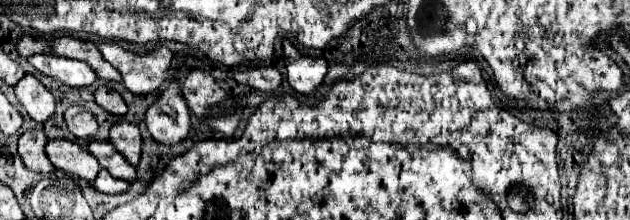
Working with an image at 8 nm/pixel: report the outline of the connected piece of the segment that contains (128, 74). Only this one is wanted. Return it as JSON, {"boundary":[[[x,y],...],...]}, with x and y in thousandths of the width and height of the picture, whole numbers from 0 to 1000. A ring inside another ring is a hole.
{"boundary":[[[186,195],[157,205],[163,259],[192,332],[198,395],[211,432],[240,432],[259,377],[271,314],[275,241],[265,214],[252,214],[240,241],[208,241]]]}

